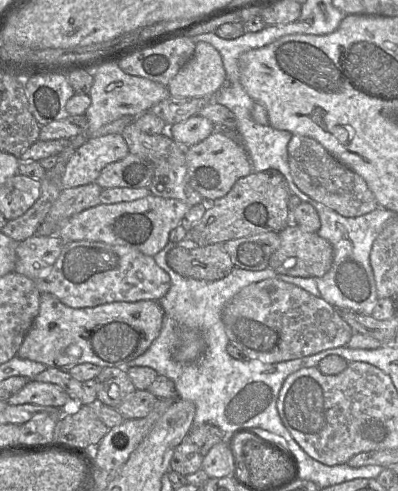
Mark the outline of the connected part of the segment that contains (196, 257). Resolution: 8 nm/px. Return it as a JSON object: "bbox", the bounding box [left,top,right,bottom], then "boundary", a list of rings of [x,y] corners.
{"bbox":[166,243,235,281],"boundary":[[[220,243],[194,249],[176,246],[167,253],[166,262],[183,277],[204,281],[220,280],[235,267]]]}

